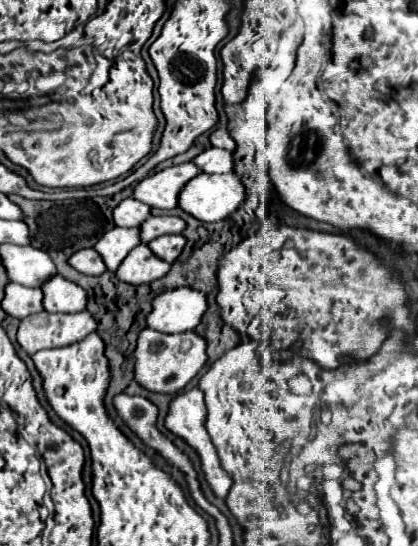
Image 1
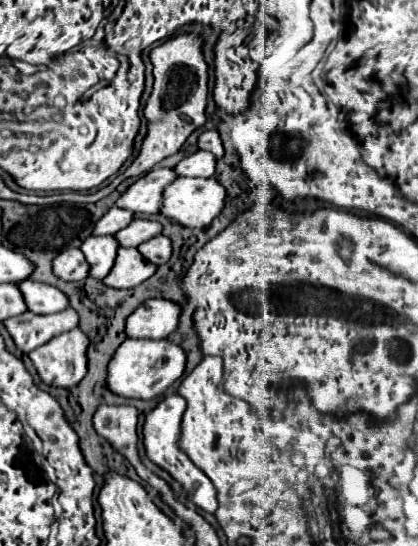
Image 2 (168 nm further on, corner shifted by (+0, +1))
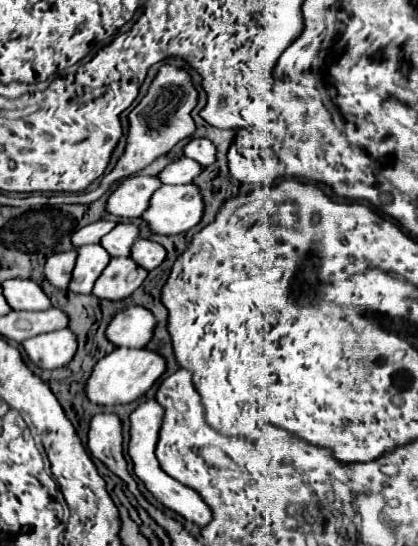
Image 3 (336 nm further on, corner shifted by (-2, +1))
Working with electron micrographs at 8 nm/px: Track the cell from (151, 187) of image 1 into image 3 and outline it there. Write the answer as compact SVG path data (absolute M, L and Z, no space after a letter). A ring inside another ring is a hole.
M133 175L127 177L107 199L107 213L115 217L141 217L143 211L149 207L151 195L161 187L157 177L147 175Z

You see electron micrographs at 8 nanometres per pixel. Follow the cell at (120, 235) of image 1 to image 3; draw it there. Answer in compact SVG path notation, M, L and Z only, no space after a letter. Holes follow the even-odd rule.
M89 245L89 247L81 247L81 251L77 251L77 263L75 269L71 273L71 283L69 283L69 291L73 293L91 293L93 283L97 281L97 275L101 275L101 271L107 267L109 263L109 255L101 245Z

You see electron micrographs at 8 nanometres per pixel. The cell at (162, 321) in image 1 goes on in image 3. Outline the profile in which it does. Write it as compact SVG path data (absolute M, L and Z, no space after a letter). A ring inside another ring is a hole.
M127 307L125 311L113 315L105 329L105 337L115 347L141 349L149 343L155 329L155 317L145 307Z

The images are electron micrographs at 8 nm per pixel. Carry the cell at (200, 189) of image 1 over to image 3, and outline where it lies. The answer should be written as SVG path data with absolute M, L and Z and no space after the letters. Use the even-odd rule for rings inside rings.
M161 185L145 215L149 229L157 235L177 235L195 227L203 215L203 199L197 185Z

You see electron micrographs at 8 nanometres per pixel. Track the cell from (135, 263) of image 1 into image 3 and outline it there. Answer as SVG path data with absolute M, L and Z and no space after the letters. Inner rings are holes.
M121 257L121 259L111 259L105 271L99 275L99 279L93 285L93 295L99 299L109 299L109 301L119 301L129 297L147 277L147 271L137 267L133 259Z

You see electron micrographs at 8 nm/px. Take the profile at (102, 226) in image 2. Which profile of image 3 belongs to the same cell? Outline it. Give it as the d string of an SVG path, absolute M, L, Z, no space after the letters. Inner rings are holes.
M95 221L95 223L89 223L87 227L83 227L83 229L79 229L79 231L73 233L73 237L71 237L73 249L79 249L79 247L91 245L91 243L99 243L101 237L105 233L109 233L113 227L115 227L115 223L111 223L111 221Z

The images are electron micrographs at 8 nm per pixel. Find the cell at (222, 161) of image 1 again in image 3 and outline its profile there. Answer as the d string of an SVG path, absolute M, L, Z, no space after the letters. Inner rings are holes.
M181 157L181 159L169 163L157 177L165 185L185 185L185 183L191 183L199 175L201 169L203 167L197 161Z

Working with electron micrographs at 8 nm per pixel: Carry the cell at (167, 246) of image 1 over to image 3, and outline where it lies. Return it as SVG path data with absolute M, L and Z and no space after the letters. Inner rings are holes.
M137 239L131 247L131 259L143 267L145 271L151 271L155 267L159 267L165 259L165 249L149 239Z

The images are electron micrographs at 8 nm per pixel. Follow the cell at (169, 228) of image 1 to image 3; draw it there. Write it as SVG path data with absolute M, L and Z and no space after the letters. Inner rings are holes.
M117 223L103 239L101 239L101 247L105 247L105 251L111 257L129 257L131 253L131 245L135 243L139 235L139 229L135 225L125 225L125 223Z

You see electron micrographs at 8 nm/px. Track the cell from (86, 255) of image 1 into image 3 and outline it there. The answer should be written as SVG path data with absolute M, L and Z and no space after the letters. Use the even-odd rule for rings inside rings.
M69 251L69 253L55 253L47 259L45 263L45 279L57 287L57 289L65 289L69 285L69 275L73 271L73 263L77 259L77 253L75 251Z

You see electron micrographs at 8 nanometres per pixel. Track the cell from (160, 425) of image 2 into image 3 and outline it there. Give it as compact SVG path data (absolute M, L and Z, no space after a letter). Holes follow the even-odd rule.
M153 399L139 403L135 407L135 411L129 415L129 457L133 459L133 471L145 483L147 491L157 499L157 503L161 503L165 509L177 513L185 521L189 521L197 527L205 527L211 519L209 507L205 507L205 503L201 503L201 497L197 495L197 491L193 491L191 487L185 487L183 483L173 481L169 475L165 475L165 471L161 471L161 467L157 463L155 445L157 445L157 431L161 427L161 415L163 415L161 405L157 405L157 401L153 401Z

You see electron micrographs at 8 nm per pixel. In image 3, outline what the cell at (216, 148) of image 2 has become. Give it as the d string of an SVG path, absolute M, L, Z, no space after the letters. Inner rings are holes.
M191 139L183 147L183 155L195 159L201 167L207 167L215 161L215 145L209 139Z

